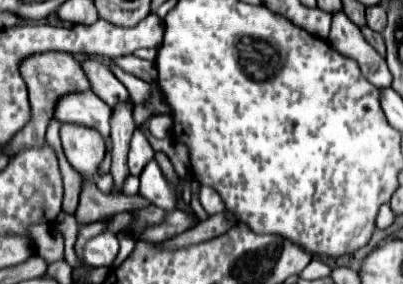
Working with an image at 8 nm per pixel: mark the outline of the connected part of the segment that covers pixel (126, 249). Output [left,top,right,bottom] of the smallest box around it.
[112,232,135,268]

